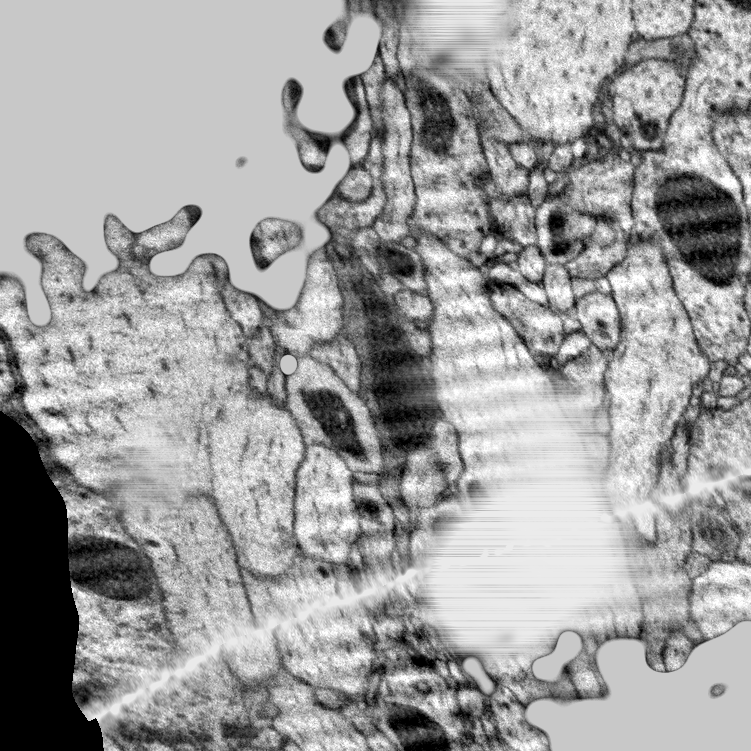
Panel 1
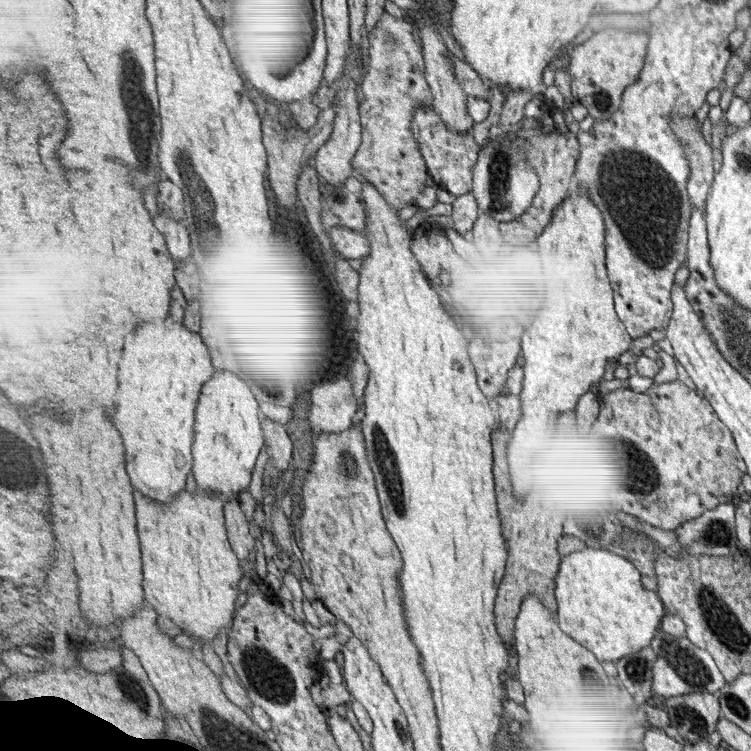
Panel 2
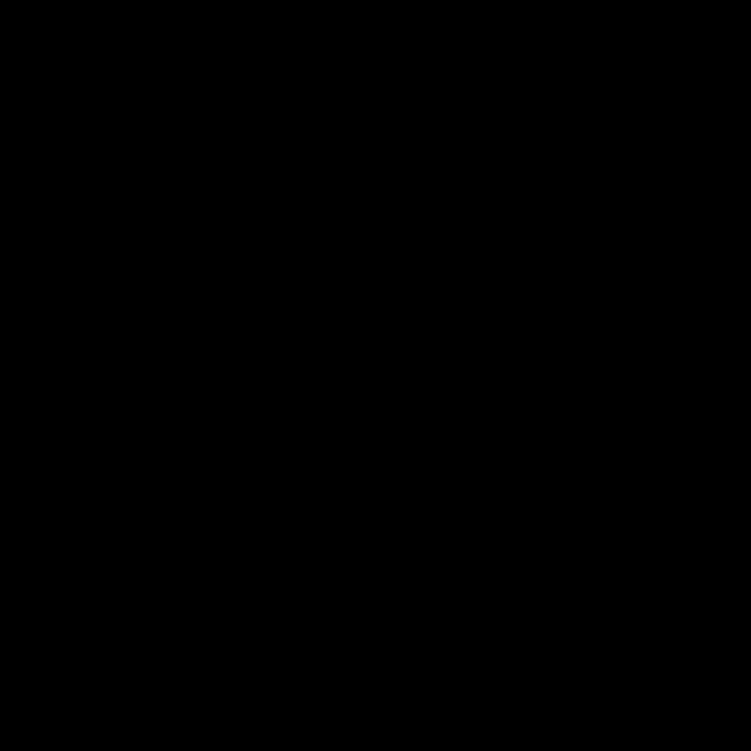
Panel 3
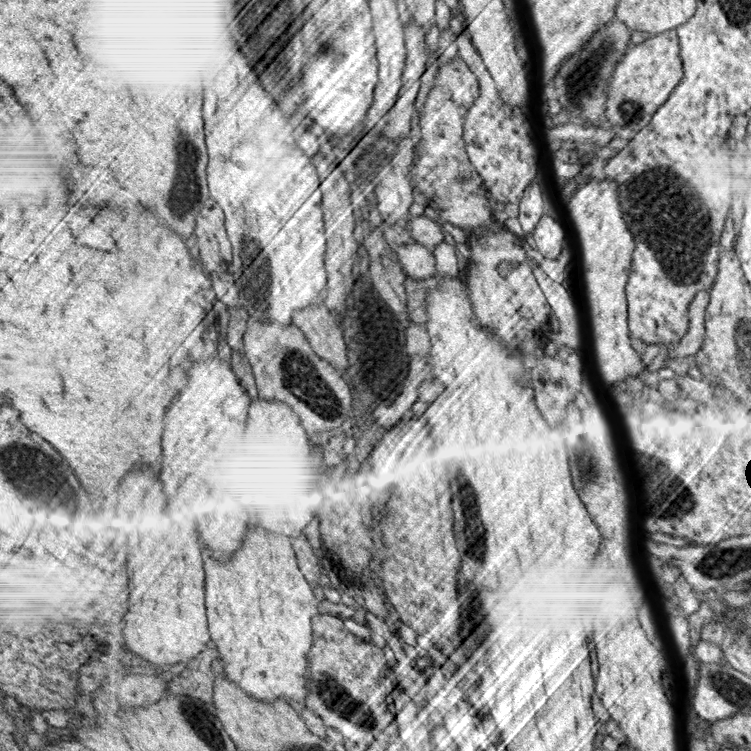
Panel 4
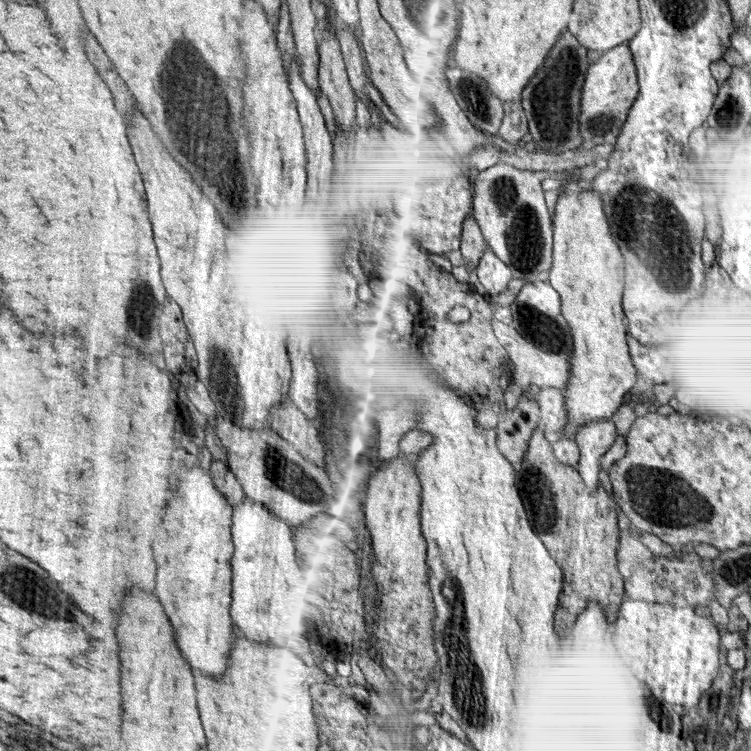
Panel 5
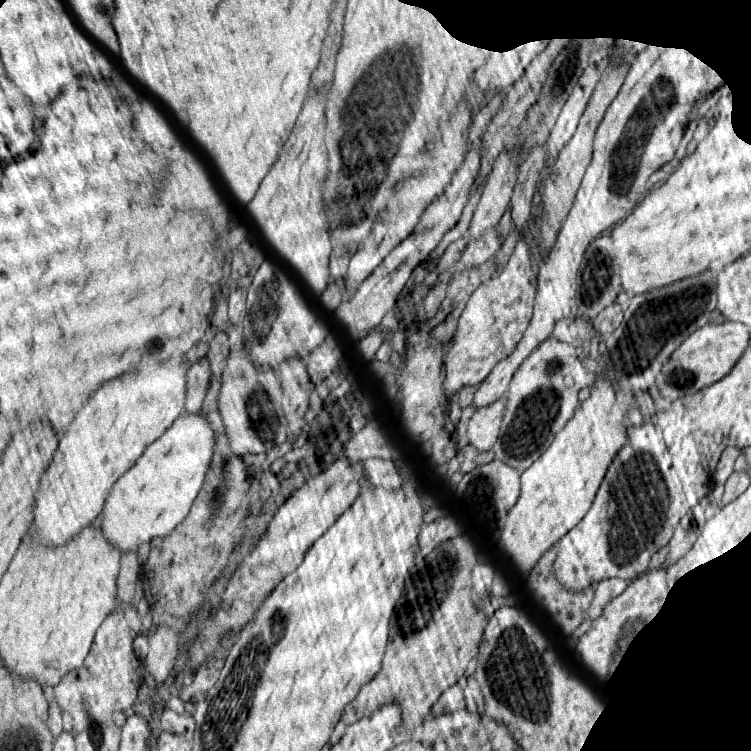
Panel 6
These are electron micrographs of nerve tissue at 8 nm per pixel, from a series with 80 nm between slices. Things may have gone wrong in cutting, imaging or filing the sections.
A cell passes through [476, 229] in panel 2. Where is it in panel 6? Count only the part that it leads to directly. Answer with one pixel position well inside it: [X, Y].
[485, 427]

